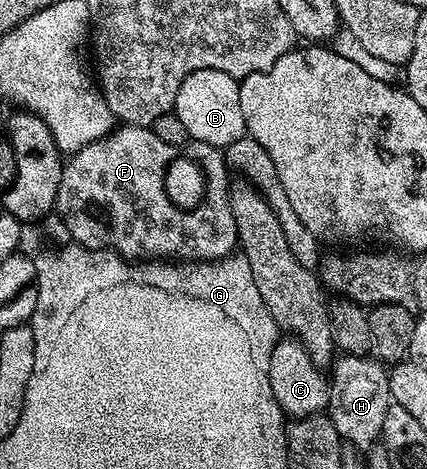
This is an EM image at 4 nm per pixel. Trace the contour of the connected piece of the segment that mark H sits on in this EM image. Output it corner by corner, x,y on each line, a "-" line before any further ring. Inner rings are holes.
341,355
331,365
326,415
345,445
367,450
381,439
382,422
386,422
386,410
392,405
388,373
389,369
371,355

